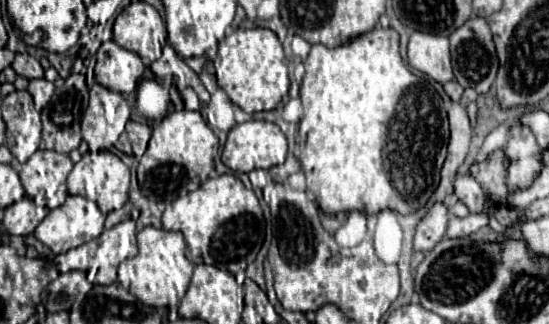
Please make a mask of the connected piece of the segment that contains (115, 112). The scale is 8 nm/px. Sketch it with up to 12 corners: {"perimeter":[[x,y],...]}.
{"perimeter":[[90,89],[82,139],[90,151],[112,149],[130,119],[124,95]]}

